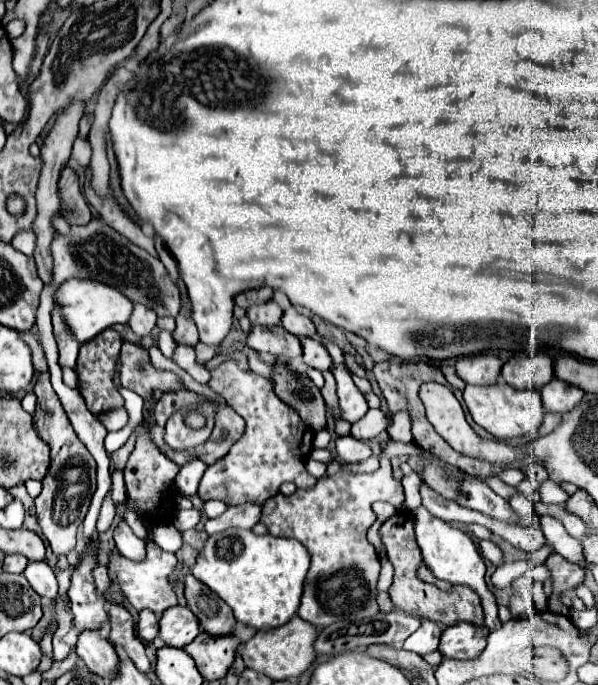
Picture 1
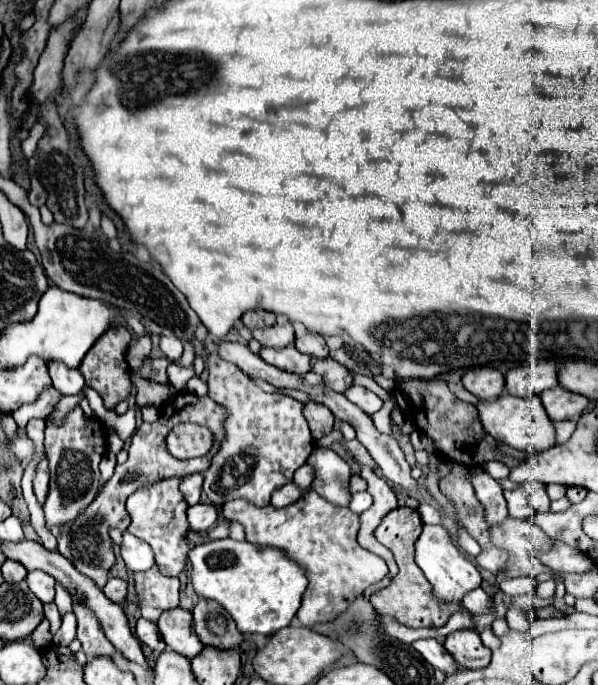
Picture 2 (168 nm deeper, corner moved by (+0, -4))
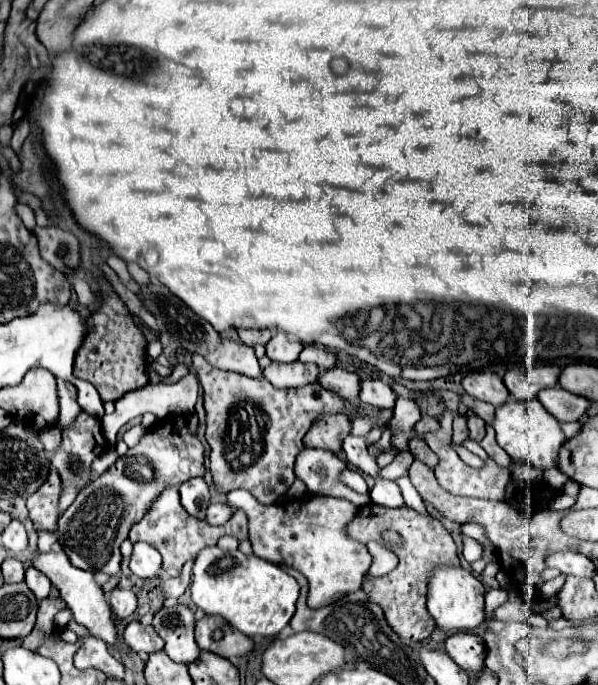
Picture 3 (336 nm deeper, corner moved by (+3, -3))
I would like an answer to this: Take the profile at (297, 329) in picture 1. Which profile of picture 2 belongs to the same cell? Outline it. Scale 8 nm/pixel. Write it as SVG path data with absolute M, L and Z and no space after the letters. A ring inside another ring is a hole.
M296 333L294 345L296 345L298 351L308 353L308 355L312 355L316 359L328 357L328 347L326 347L322 335L318 335L318 333Z

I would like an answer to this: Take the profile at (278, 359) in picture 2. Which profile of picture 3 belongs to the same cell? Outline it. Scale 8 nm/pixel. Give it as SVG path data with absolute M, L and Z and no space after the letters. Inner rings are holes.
M273 362L269 368L263 370L263 374L275 388L299 388L299 386L315 384L319 378L319 368L301 362L293 362L293 364Z

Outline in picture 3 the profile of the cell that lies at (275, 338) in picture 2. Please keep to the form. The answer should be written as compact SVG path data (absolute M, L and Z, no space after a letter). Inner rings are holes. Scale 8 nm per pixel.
M275 332L275 336L267 342L267 356L273 362L295 362L299 358L299 352L303 350L301 342L291 342L287 334Z

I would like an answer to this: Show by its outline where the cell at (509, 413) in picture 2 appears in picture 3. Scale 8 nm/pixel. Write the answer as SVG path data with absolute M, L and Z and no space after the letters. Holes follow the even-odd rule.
M537 398L535 400L507 400L503 406L497 408L493 428L497 432L497 444L513 460L527 460L535 468L541 468L541 470L557 466L559 448L565 442L565 434L559 426L559 420L555 420Z

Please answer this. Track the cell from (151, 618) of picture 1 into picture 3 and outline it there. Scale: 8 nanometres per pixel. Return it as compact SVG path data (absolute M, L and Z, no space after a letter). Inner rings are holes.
M129 622L123 632L125 644L135 652L159 652L163 650L163 640L157 636L153 626L143 626L139 622Z

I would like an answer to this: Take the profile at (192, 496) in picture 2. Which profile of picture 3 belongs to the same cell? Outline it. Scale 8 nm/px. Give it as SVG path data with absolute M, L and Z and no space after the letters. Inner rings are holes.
M191 478L191 482L183 482L179 488L181 492L181 506L195 518L205 520L205 510L211 502L209 486L203 478Z

